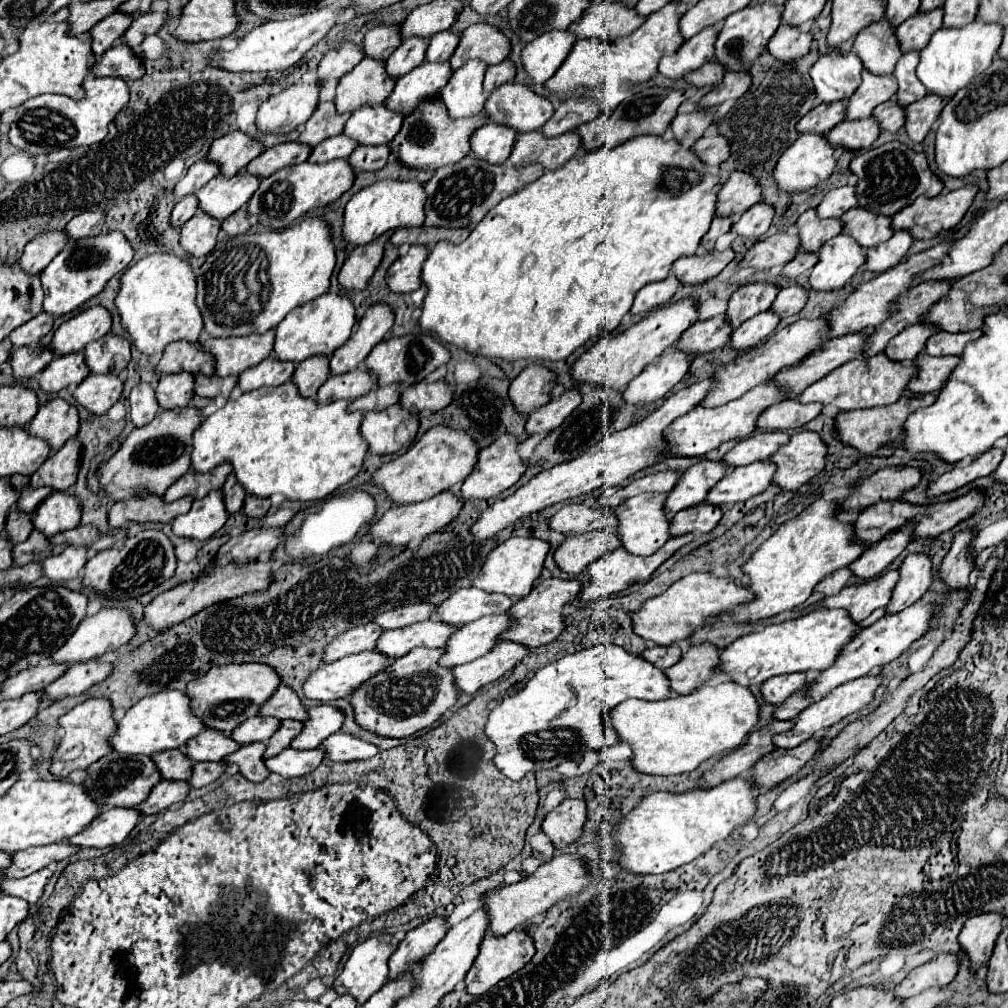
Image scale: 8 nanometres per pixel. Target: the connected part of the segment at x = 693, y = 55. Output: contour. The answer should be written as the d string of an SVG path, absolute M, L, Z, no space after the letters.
M706 27L704 31L700 31L698 35L694 35L692 39L684 41L684 45L674 53L668 55L664 59L660 59L658 71L670 79L682 77L688 71L694 71L698 67L702 67L704 63L714 59L714 43L716 43L716 35L718 35L718 27Z

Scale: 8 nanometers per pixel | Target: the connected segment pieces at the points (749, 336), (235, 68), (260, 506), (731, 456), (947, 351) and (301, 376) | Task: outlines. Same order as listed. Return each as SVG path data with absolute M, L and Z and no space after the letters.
M770 309L764 311L764 313L760 313L760 315L754 315L752 319L744 321L732 333L730 347L736 349L736 351L746 351L746 349L758 345L758 341L766 339L776 329L778 323L780 323L780 317L774 311L770 311Z
M328 7L320 11L310 11L304 15L298 15L294 19L284 21L268 21L258 27L254 27L246 37L238 41L238 47L234 51L216 51L210 55L210 63L216 69L232 71L232 73L246 73L246 71L274 71L274 69L288 69L294 63L302 59L302 55L316 45L336 23L342 9Z
M248 495L246 501L244 501L244 507L242 507L242 511L248 517L256 517L256 519L264 517L268 509L270 509L270 499L260 499L256 495Z
M762 431L754 433L752 437L746 437L736 443L734 449L730 449L722 461L728 467L744 467L754 461L764 461L772 453L776 453L784 443L788 443L788 435L784 431Z
M982 329L976 331L968 331L968 333L946 333L946 331L938 331L934 333L924 347L924 353L928 355L960 355L966 347L966 343L978 339L982 335Z
M312 355L312 359L304 359L298 363L294 371L294 383L298 385L304 397L316 397L320 385L330 377L330 357L328 355Z

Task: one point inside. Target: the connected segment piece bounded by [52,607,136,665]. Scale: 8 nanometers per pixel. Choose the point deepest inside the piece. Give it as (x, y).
(110, 628)

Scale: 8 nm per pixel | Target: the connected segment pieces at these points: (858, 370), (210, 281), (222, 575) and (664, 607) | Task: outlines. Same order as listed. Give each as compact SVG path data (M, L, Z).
M878 353L874 357L866 359L850 359L848 363L836 367L832 373L826 377L818 379L810 387L802 391L798 397L800 403L832 403L840 411L850 411L850 409L870 409L878 405L890 405L896 403L904 393L908 381L916 375L916 369L910 367L908 363L896 363L890 361L884 353Z
M302 217L300 223L284 231L244 233L238 237L224 237L216 249L206 257L204 265L196 271L198 283L198 309L204 317L204 327L212 337L234 337L264 333L274 329L294 307L304 305L330 287L330 275L336 265L336 251L330 237L330 223L322 217Z
M256 559L252 563L244 563L244 567L224 567L224 571L212 571L212 575L200 573L198 577L178 583L170 591L164 591L158 597L154 597L152 603L146 605L146 609L144 609L144 621L150 623L154 629L164 631L164 629L172 627L174 623L180 623L188 617L192 617L194 613L202 611L204 607L208 607L212 603L224 603L224 601L230 601L230 599L246 595L246 593L266 591L272 583L272 573L274 573L272 559L268 559L268 561Z
M692 573L682 577L680 581L672 583L664 593L644 601L630 617L632 617L632 631L656 645L670 645L682 643L688 635L692 635L710 615L720 615L734 605L752 599L752 591L740 587L730 577L712 577L710 573Z

